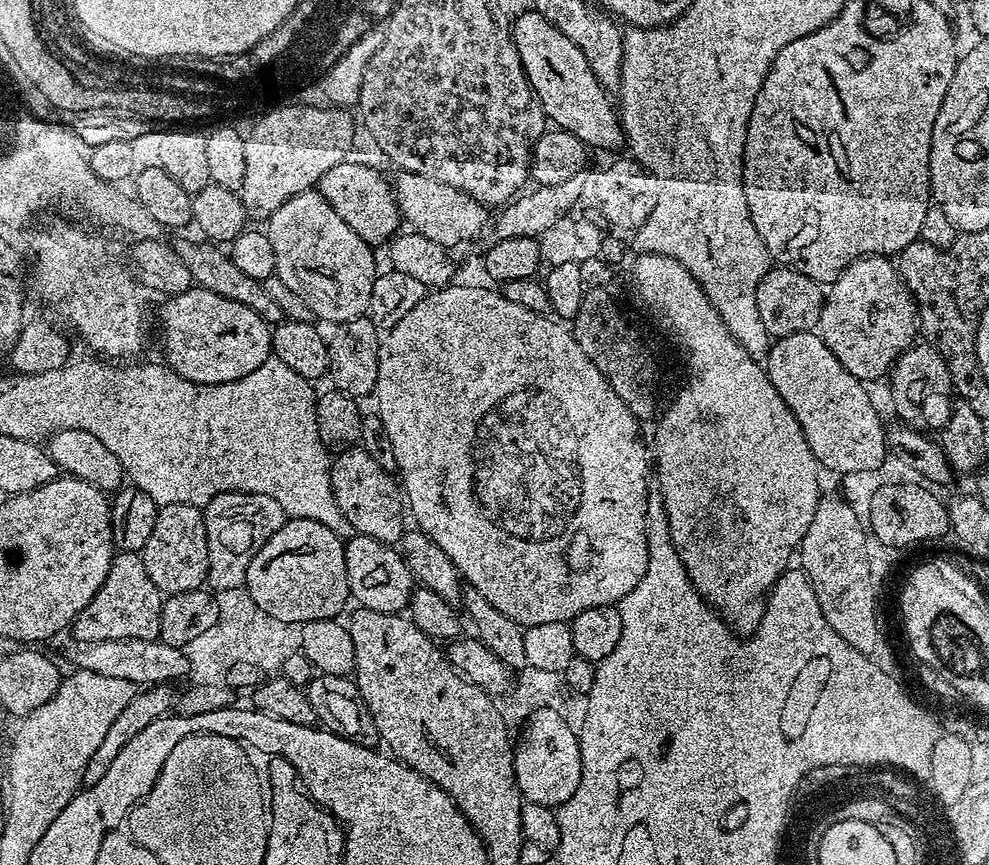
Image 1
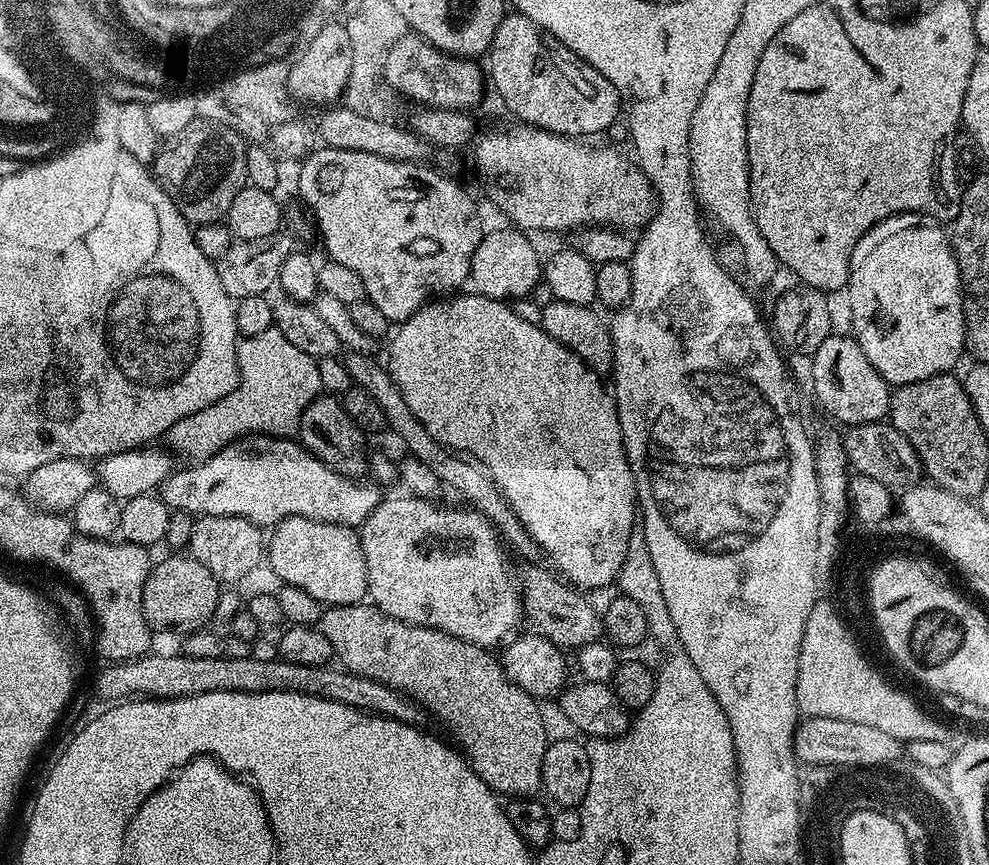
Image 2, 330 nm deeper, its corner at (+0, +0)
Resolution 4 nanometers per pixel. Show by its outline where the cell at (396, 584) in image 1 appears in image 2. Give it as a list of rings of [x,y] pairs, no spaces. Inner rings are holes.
[[[407,494],[399,495],[393,500],[381,499],[377,508],[364,519],[363,524],[358,528],[362,542],[362,554],[366,558],[366,578],[368,579],[368,596],[371,603],[384,611],[390,618],[398,618],[407,624],[417,624],[423,628],[433,628],[439,632],[445,632],[462,642],[477,644],[479,648],[499,649],[517,631],[515,628],[522,624],[522,609],[518,584],[513,573],[512,576],[508,573],[508,560],[504,557],[506,548],[495,526],[482,513],[469,510],[464,506],[461,506],[462,508],[439,508],[436,500],[423,500]]]

